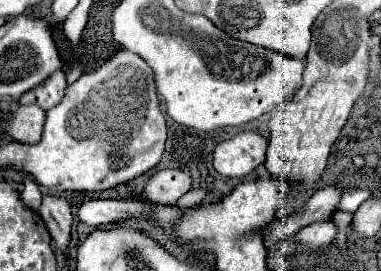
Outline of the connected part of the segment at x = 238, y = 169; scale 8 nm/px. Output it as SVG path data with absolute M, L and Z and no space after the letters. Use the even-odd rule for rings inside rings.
M242 131L214 149L214 169L226 177L246 177L266 159L268 139L256 131Z

